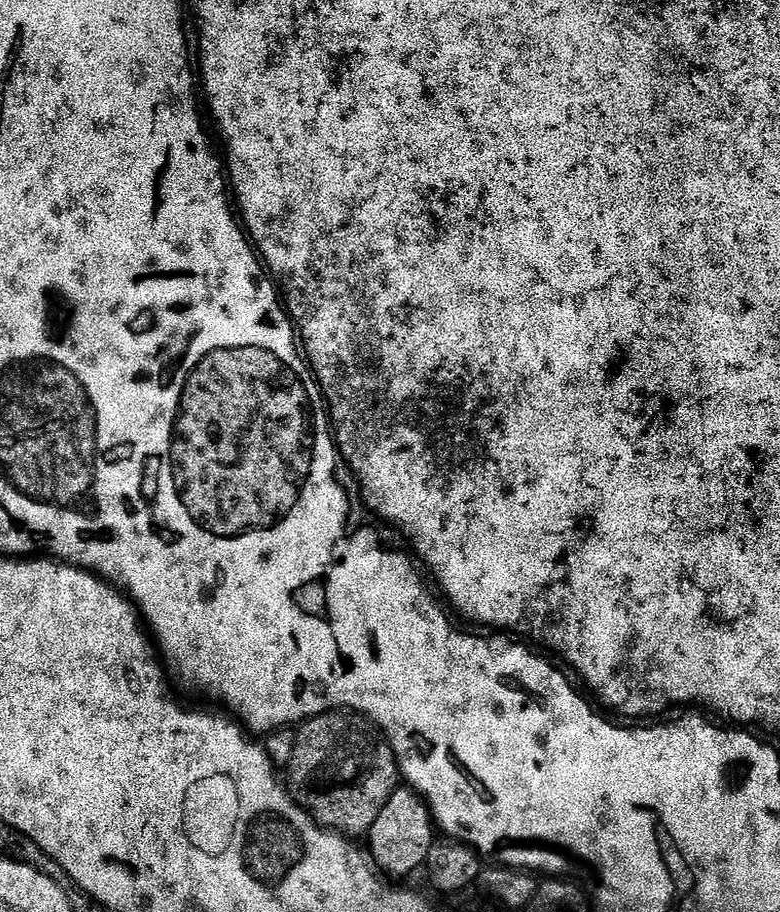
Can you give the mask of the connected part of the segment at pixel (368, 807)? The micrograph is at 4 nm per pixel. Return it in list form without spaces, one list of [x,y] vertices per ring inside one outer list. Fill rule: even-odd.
[[[337,710],[334,712],[323,712],[321,716],[312,716],[309,720],[296,728],[296,741],[294,742],[294,758],[290,758],[290,762],[286,765],[288,772],[288,780],[286,776],[286,787],[292,794],[292,799],[316,821],[322,828],[331,828],[334,832],[339,832],[349,838],[367,837],[370,826],[374,826],[375,820],[378,818],[382,806],[386,806],[386,802],[390,802],[390,794],[394,794],[394,790],[401,783],[400,765],[396,762],[396,755],[388,742],[388,737],[372,723],[371,720],[359,715],[353,714],[348,710]]]

